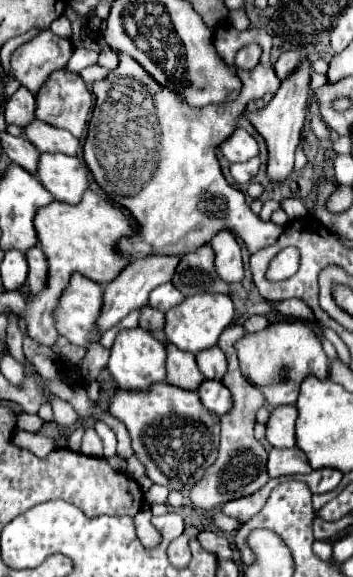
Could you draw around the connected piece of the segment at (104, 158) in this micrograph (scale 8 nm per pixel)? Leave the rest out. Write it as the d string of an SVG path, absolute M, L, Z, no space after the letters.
M227 21L215 31L215 35L213 35L215 49L227 65L235 65L237 51L249 43L257 43L263 49L257 67L253 67L249 71L239 69L239 79L243 83L243 89L241 89L239 101L233 101L227 105L209 105L201 111L187 107L187 103L175 91L161 89L159 83L149 79L149 75L145 75L143 67L139 67L125 53L119 53L121 63L115 71L111 71L103 81L93 83L95 107L93 107L93 115L89 121L87 139L83 145L83 159L85 159L87 169L93 175L95 183L107 193L107 197L111 201L125 207L135 217L135 221L139 225L135 235L123 237L119 241L117 251L121 255L129 255L129 259L147 257L147 255L185 255L185 253L197 251L199 247L207 245L219 231L231 231L231 233L239 235L251 253L277 243L277 239L285 231L285 225L277 225L271 219L263 221L261 217L253 215L245 201L245 195L225 181L225 177L219 169L219 163L215 159L215 153L213 153L213 149L235 131L235 105L239 109L243 109L251 99L263 97L267 93L275 95L275 91L281 85L279 77L275 75L273 63L269 61L269 39L271 37L265 31L249 29L249 31L241 33L233 27L229 27Z

